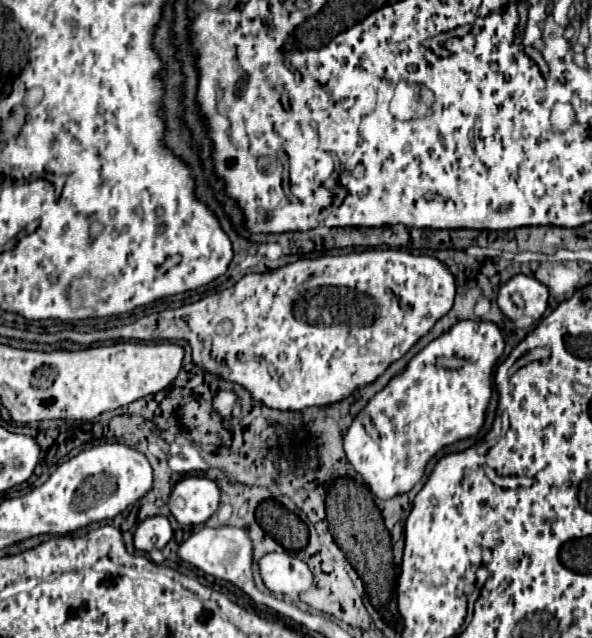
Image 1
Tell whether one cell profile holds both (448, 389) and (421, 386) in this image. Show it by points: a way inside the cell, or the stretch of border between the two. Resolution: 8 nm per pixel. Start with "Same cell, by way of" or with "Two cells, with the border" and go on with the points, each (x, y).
Same cell, by way of (429, 401)

